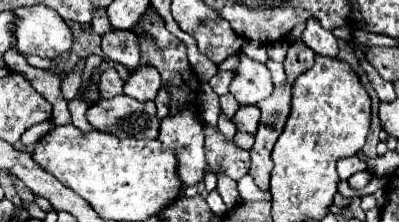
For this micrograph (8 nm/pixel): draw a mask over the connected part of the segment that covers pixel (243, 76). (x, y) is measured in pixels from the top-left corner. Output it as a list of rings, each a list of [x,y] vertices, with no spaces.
[[[237,53],[239,67],[233,69],[235,77],[229,85],[229,93],[239,101],[239,105],[257,105],[261,99],[267,99],[273,93],[271,73],[269,69],[249,59],[245,53]]]

